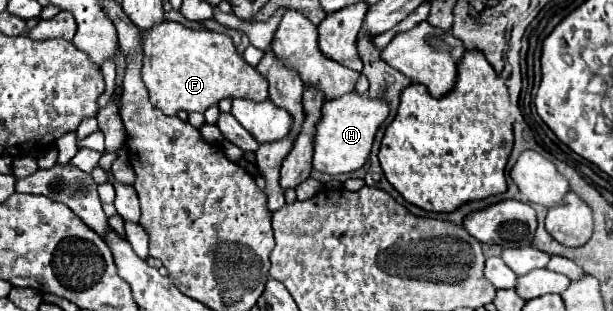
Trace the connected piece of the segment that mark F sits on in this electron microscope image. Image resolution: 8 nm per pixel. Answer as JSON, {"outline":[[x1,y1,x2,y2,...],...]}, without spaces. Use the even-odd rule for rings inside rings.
{"outline":[[164,20,142,32,142,54,142,82,148,88,150,102,168,116,176,116,178,110,204,112,222,98,250,98,256,102,268,98,266,80,238,56,232,38,226,34]]}

